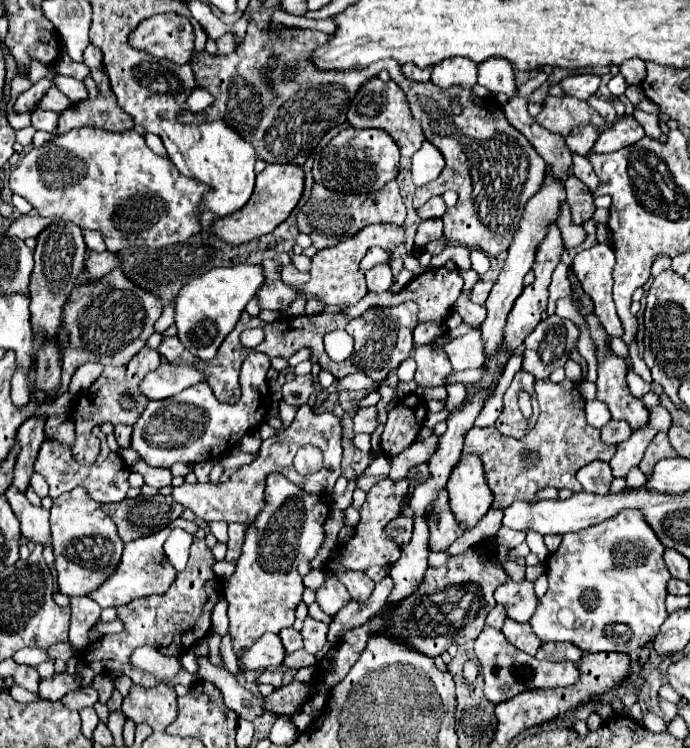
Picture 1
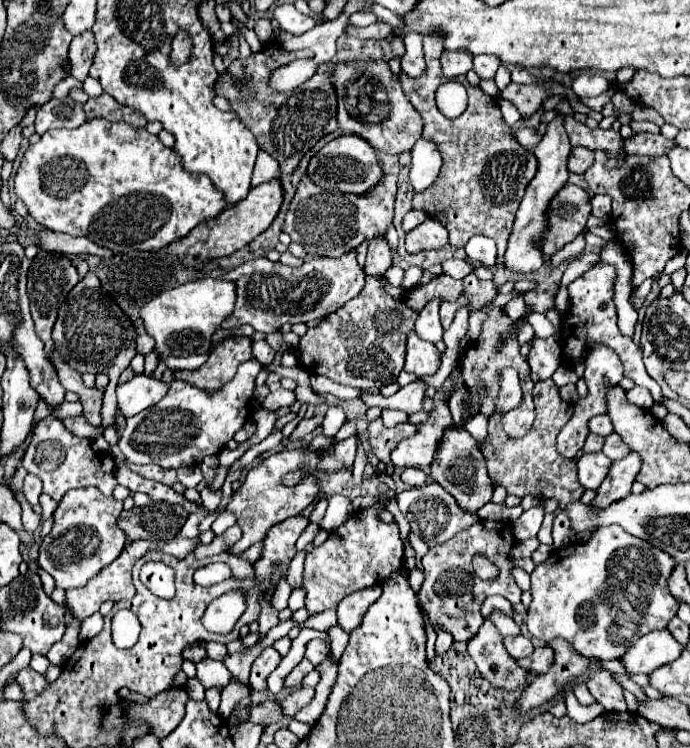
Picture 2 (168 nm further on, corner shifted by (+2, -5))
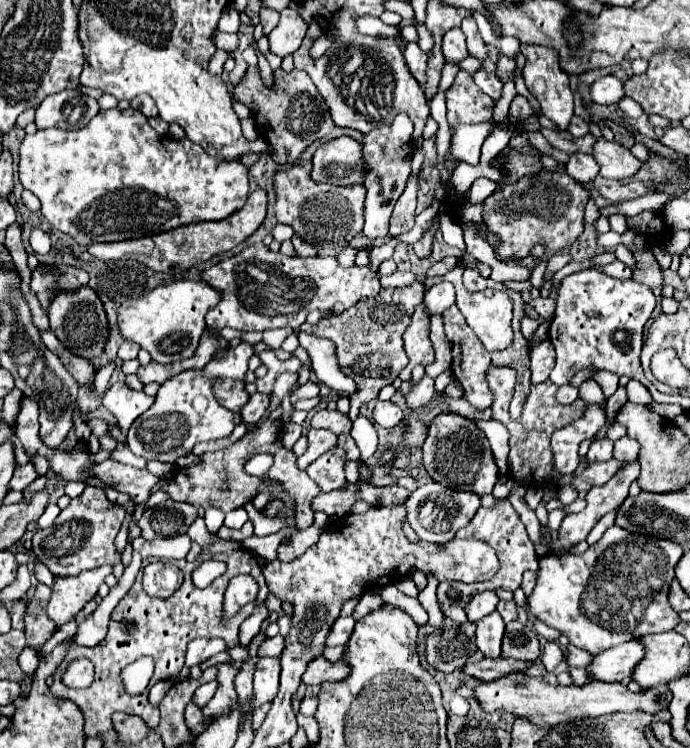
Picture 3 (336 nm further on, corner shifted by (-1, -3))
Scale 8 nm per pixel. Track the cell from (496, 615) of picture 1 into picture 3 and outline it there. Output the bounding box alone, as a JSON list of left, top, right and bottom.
[497,601,517,623]

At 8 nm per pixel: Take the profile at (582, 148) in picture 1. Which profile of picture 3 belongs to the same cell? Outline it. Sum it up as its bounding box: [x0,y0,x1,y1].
[565,153,597,183]

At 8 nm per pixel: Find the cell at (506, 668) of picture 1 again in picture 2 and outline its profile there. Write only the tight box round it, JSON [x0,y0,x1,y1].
[468,619,532,691]

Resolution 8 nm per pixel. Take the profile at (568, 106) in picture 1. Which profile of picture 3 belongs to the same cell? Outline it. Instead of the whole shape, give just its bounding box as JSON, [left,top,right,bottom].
[593,139,641,181]

